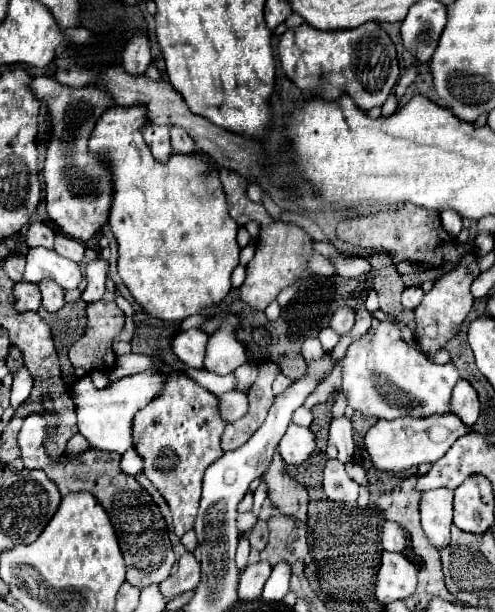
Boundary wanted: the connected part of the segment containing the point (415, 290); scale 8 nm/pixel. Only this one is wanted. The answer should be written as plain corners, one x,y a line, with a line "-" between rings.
407,287
403,291
403,307
405,309
415,309
423,299
423,289
421,287

